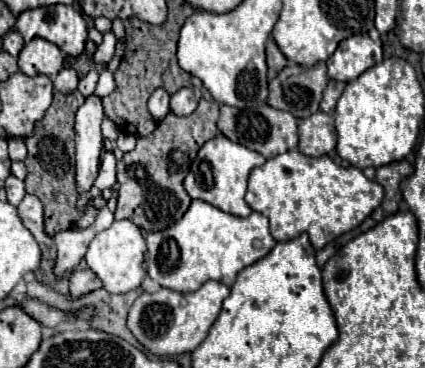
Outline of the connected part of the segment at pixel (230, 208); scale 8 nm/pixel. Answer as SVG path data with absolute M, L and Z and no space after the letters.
M216 136L200 148L196 160L190 166L188 176L184 178L184 188L190 194L190 198L204 200L204 202L208 202L208 204L216 206L218 210L228 212L232 216L246 218L252 214L250 206L244 202L248 176L250 176L252 168L262 166L264 162L266 162L266 158L262 158L262 154L248 150L246 146L238 146L224 136Z

